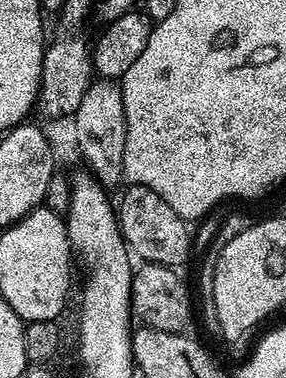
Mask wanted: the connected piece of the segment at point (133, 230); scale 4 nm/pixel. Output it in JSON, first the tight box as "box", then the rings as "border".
{"box":[116,184,192,269],"border":[[[127,184],[125,188],[122,198],[117,198],[116,212],[126,248],[139,262],[166,265],[169,269],[182,267],[190,257],[190,245],[192,249],[191,226],[180,215],[176,215],[176,211],[172,211],[164,199],[160,199],[156,191],[143,185]]]}

